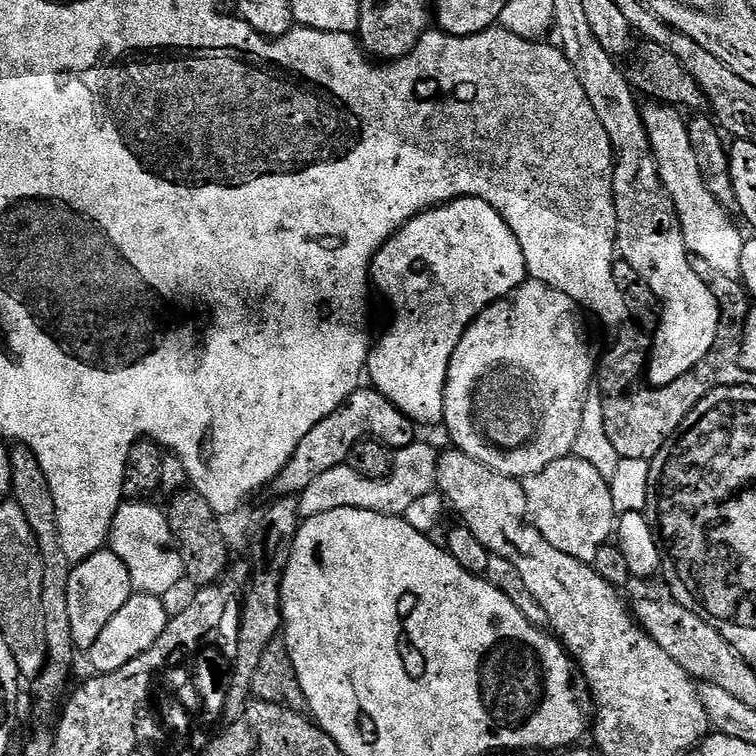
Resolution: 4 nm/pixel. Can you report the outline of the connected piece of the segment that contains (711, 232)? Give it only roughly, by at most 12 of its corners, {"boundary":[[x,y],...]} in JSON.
{"boundary":[[642,112],[689,253],[739,277],[745,233],[716,220],[685,117]]}

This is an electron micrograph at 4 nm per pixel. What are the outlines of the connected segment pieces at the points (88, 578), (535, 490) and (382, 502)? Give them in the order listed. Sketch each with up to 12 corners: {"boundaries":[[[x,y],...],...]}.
{"boundaries":[[[90,554],[70,574],[77,649],[98,642],[134,595],[126,562]],[[563,456],[523,477],[528,519],[592,564],[613,539],[610,481]],[[395,449],[385,480],[334,466],[299,494],[304,520],[329,510],[403,517],[437,491],[437,449]]]}

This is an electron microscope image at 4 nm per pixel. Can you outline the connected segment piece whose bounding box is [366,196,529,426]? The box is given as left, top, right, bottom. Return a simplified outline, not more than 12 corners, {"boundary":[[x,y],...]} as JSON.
{"boundary":[[463,196],[383,244],[392,325],[371,387],[443,425],[462,334],[528,279],[502,214]]}

